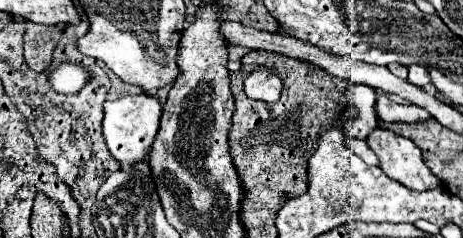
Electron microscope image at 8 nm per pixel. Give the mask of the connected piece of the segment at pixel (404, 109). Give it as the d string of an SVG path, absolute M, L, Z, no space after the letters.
M385 94L379 96L377 104L377 116L385 122L419 122L419 120L427 120L431 118L431 114L427 114L427 110L415 106L415 104L397 104L393 100L389 100Z

